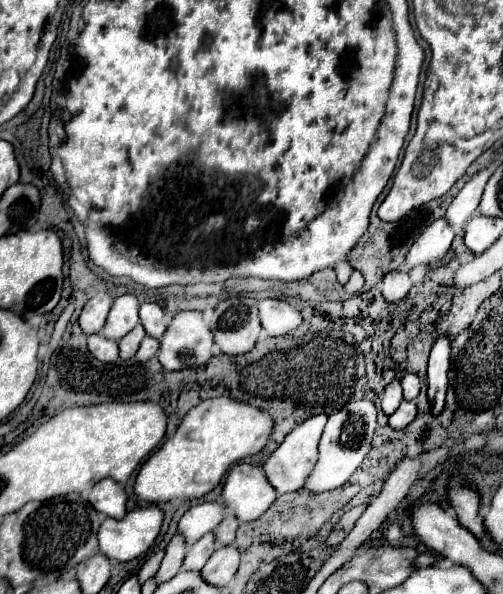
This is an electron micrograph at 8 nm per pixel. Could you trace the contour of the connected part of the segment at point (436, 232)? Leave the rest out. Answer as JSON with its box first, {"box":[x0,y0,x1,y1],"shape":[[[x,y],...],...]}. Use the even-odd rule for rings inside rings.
{"box":[404,218,454,270],"shape":[[[442,218],[436,220],[418,236],[418,240],[408,250],[408,256],[404,260],[406,268],[412,270],[416,266],[426,266],[426,268],[440,266],[440,260],[450,250],[452,238],[454,238],[454,230],[446,224],[446,220]]]}

